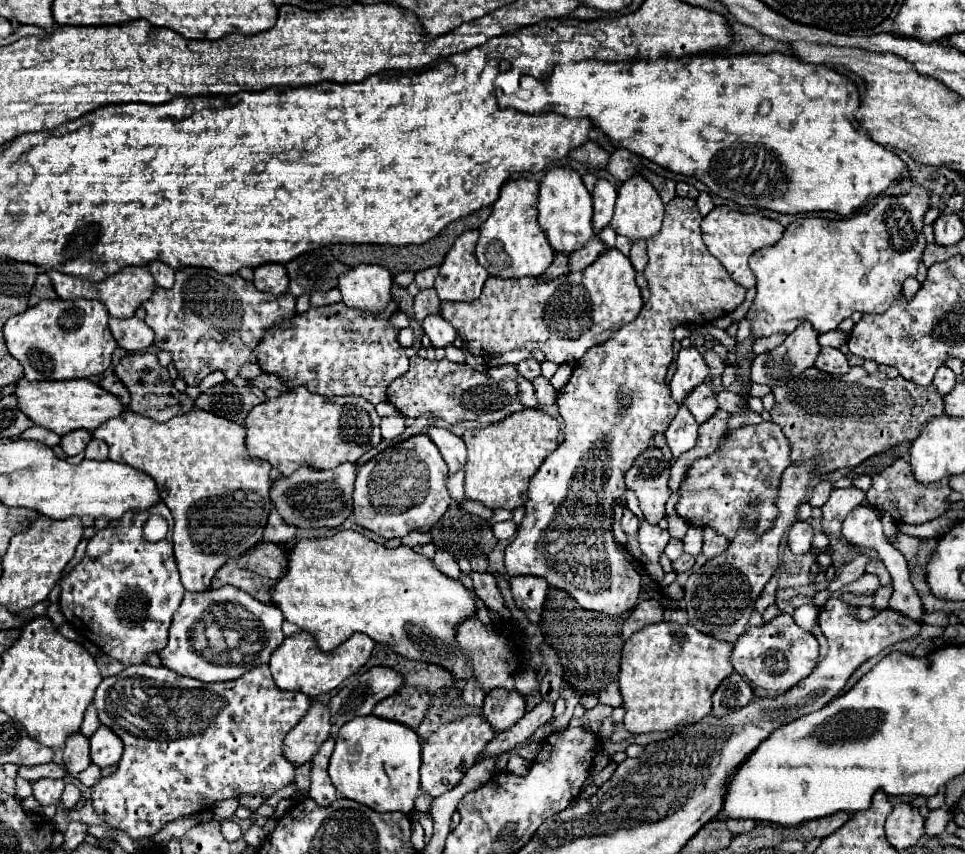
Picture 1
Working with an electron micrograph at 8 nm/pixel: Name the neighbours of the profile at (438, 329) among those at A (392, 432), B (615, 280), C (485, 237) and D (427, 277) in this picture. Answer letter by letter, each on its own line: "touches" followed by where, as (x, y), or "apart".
A: apart
B: touches (450, 323)
C: apart
D: apart

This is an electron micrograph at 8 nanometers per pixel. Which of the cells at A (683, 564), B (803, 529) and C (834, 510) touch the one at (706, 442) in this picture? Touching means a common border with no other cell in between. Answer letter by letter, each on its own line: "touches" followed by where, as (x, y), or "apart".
A: apart
B: apart
C: apart

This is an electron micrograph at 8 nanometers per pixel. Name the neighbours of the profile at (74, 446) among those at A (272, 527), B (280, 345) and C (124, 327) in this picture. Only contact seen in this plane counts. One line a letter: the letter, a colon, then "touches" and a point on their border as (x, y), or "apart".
A: apart
B: apart
C: apart

